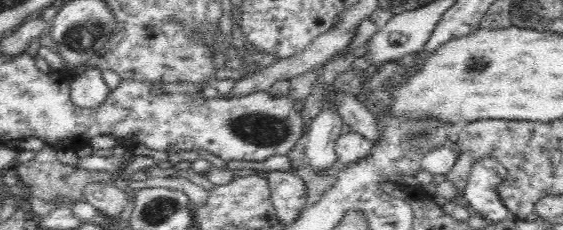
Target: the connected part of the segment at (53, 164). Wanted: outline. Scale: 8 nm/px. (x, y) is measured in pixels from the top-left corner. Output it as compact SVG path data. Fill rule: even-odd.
M45 142L44 146L36 152L32 160L25 163L17 163L16 169L19 173L21 183L30 187L32 196L54 202L58 196L67 197L71 201L85 201L83 187L90 182L106 182L112 184L115 177L109 171L87 170L85 168L76 168L67 164L62 164L56 154L56 148Z

